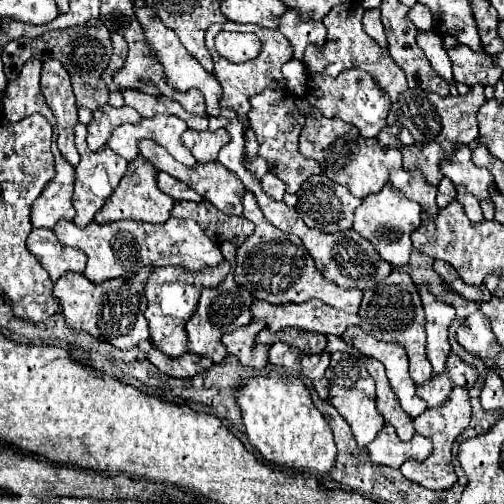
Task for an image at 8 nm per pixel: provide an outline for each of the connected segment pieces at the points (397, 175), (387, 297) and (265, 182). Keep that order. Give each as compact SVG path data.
M398 169L390 173L390 183L404 191L404 195L410 201L416 201L422 209L426 209L430 215L438 213L436 207L436 187L426 181L426 177L418 169Z
M394 269L386 279L382 279L376 285L376 289L366 291L362 305L358 309L358 315L360 315L360 329L362 331L368 333L368 329L370 329L370 335L374 335L376 339L388 339L388 341L394 341L406 349L408 359L410 359L410 375L416 385L426 383L432 377L432 367L430 367L430 361L426 359L426 353L424 353L424 345L426 345L424 309L420 303L418 289L408 273Z
M266 173L266 175L262 177L262 187L264 187L264 191L266 191L270 197L274 197L274 199L278 199L278 201L282 201L282 197L284 197L284 193L286 193L286 185L284 185L276 175L272 175L272 173Z

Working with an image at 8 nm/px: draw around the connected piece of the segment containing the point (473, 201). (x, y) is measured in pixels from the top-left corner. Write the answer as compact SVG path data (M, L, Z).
M456 187L456 191L458 191L456 199L462 203L462 207L464 207L468 219L472 219L472 221L482 221L484 215L482 215L482 209L480 209L478 199L476 199L472 193L468 193L466 187Z

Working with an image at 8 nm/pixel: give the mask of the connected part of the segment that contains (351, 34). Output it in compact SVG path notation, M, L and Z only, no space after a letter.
M360 1L340 3L338 7L332 7L332 11L326 15L326 19L322 19L328 29L326 43L322 47L312 47L312 45L306 47L302 61L310 73L326 73L330 77L336 77L338 73L342 73L346 69L358 67L358 69L370 73L374 77L374 81L390 95L392 101L398 101L398 95L408 89L406 75L394 63L388 49L380 47L374 39L370 39L366 35L364 27L362 27L362 15L364 15L364 9L360 5Z

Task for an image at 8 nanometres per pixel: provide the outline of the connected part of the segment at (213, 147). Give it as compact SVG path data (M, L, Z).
M186 129L182 133L182 141L192 151L196 161L208 163L208 161L214 161L218 157L218 151L230 141L230 135L226 129L218 129L214 133L212 131Z

